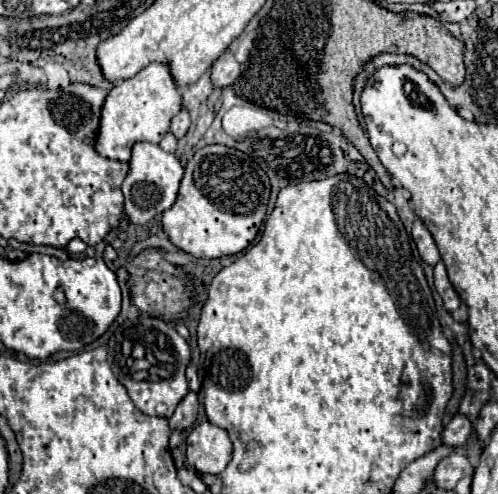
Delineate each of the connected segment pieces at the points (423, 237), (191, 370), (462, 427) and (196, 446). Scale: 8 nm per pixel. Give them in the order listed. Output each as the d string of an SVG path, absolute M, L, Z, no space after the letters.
M420 219L414 221L412 239L414 239L416 247L418 247L420 257L422 257L428 265L436 265L436 263L440 261L440 251L438 251L436 243L434 243L434 237L432 237L432 233L426 229L426 225L424 225Z
M193 363L187 367L186 377L188 380L189 389L195 393L198 393L201 389L202 383L198 378L197 369Z
M456 415L448 427L444 427L444 431L440 433L440 443L450 447L450 449L460 449L470 433L470 421L466 417Z
M202 421L186 437L186 459L198 473L218 475L232 459L232 441L222 427Z

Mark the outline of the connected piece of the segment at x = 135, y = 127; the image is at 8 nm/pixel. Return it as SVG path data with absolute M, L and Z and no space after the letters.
M150 63L130 79L122 79L108 93L102 107L96 149L100 155L118 161L130 161L134 143L160 143L170 129L172 117L182 109L182 91L176 85L172 71L164 63Z

